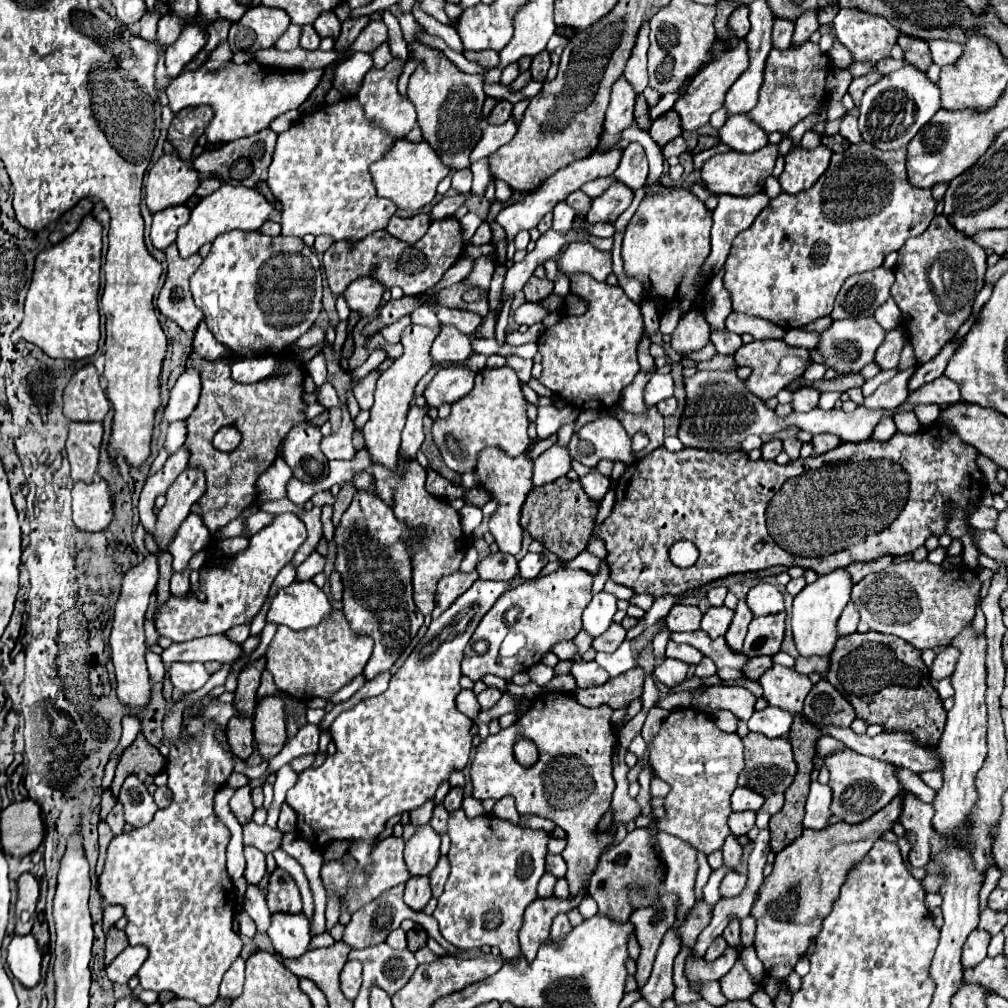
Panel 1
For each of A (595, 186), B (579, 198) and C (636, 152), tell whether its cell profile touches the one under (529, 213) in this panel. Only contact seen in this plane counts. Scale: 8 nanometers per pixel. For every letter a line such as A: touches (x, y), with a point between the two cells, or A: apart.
A: touches (596, 178)
B: touches (570, 192)
C: touches (618, 163)

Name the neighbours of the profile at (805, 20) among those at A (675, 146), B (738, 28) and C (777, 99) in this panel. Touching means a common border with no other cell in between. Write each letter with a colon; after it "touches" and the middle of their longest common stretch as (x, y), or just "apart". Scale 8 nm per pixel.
A: apart
B: apart
C: touches (800, 43)

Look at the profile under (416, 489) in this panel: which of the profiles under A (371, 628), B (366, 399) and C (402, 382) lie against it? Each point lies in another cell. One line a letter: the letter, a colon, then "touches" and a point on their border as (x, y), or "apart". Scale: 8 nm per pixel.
A: touches (394, 512)
B: apart
C: touches (385, 465)

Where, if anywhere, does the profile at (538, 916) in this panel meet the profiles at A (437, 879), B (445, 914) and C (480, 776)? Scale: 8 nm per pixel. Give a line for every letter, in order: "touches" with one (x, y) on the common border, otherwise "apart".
A: apart
B: touches (521, 925)
C: touches (578, 890)

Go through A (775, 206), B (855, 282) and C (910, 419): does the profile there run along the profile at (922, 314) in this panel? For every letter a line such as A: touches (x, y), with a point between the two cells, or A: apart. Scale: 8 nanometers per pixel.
A: touches (917, 235)
B: touches (893, 283)
C: apart

